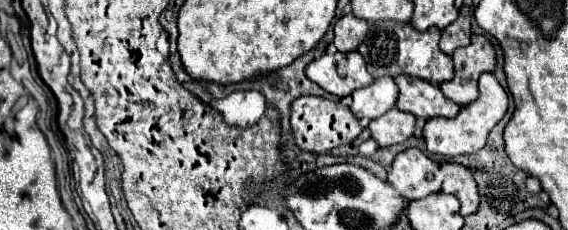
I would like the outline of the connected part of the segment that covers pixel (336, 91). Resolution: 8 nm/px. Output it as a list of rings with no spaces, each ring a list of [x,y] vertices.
[[[358,51],[334,53],[334,55],[326,53],[306,67],[306,75],[324,91],[338,97],[346,97],[352,91],[374,83]]]

